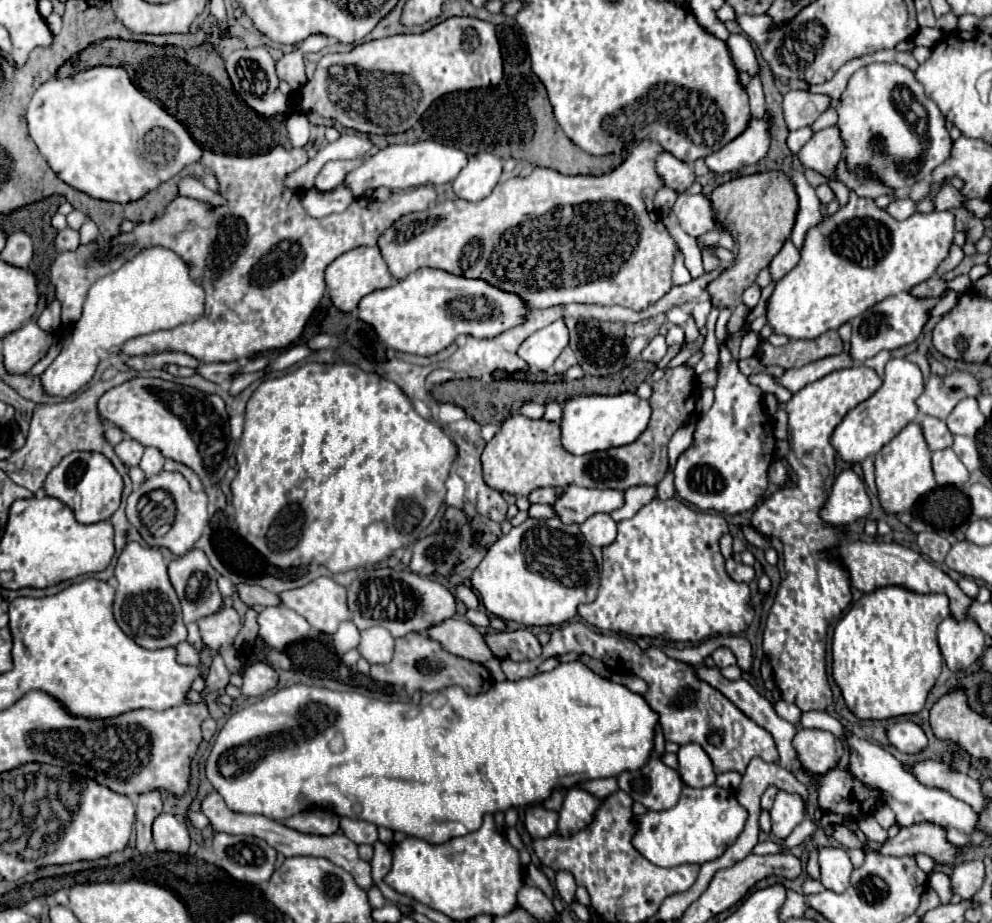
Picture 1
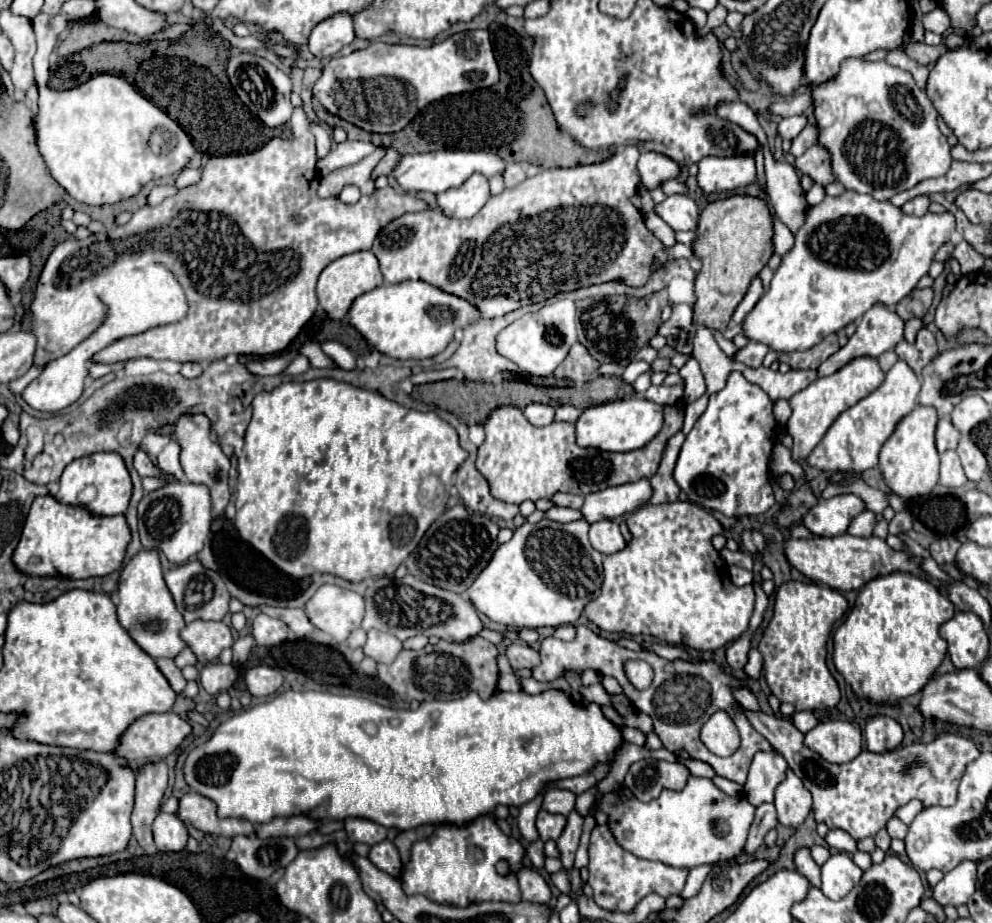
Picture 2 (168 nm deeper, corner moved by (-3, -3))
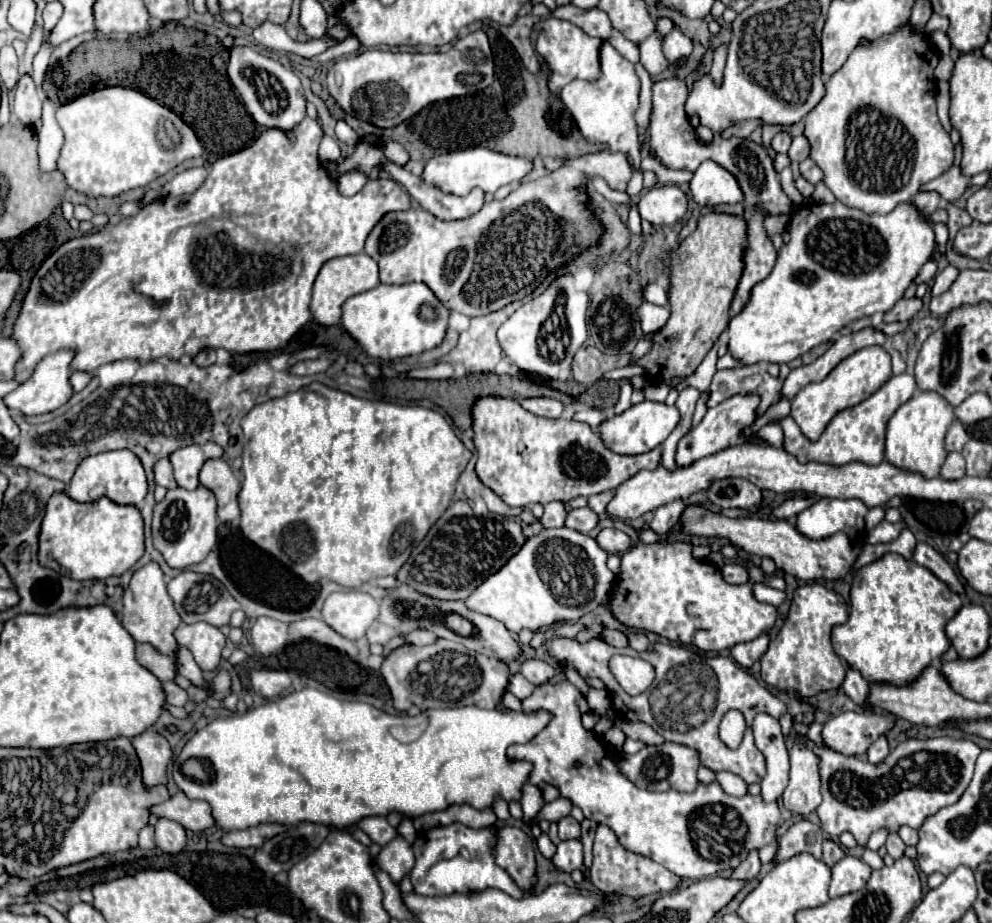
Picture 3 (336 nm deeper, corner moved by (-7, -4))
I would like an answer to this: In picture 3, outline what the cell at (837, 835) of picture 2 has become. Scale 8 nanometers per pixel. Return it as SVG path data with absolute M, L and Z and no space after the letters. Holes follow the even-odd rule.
M881 828L881 830L873 832L873 834L869 836L869 840L867 840L865 848L867 848L867 850L879 850L879 848L885 844L887 836L889 836L889 830L887 830L887 828Z

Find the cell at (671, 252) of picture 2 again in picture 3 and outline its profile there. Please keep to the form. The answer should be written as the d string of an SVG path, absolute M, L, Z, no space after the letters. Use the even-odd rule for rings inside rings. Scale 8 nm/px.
M631 207L627 220L627 227L633 234L641 234L641 217L636 207Z

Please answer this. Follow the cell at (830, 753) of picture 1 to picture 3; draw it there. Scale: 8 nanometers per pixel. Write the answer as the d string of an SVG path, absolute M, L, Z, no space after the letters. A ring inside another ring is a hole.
M843 712L823 726L823 742L845 756L861 756L885 734L895 716L883 712Z

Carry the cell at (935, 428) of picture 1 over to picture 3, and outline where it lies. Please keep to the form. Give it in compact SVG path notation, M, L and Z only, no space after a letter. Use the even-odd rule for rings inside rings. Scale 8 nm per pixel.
M953 420L949 430L947 430L947 436L945 436L945 450L947 452L953 452L953 450L959 452L967 440L969 440L969 434L965 432L965 426L959 420Z

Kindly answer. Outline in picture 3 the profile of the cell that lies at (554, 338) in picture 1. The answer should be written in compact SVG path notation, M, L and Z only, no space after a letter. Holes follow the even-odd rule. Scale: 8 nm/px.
M561 276L555 282L551 282L551 286L539 296L533 298L531 302L527 302L525 306L521 306L499 330L497 330L497 338L499 344L503 348L503 352L525 372L529 374L537 374L543 380L567 380L571 376L571 360L575 356L575 352L583 346L585 338L587 338L587 326L585 326L585 314L589 308L589 296L585 292L579 292L575 288L575 282L571 276Z

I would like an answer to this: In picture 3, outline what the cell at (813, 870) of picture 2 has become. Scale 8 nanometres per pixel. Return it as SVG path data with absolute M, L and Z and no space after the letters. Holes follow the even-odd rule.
M801 820L787 830L783 840L779 842L779 850L777 850L775 858L777 858L777 862L779 860L783 862L783 860L789 860L791 856L797 856L803 852L807 852L815 858L821 858L821 842L823 842L821 828L809 820Z

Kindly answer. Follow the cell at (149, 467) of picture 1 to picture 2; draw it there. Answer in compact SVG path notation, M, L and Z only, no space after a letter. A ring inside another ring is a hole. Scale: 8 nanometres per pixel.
M175 439L169 441L169 445L159 453L157 457L157 465L163 473L169 473L173 475L175 479L183 479L183 469L181 469L181 463L179 463L179 453L181 453L181 447Z

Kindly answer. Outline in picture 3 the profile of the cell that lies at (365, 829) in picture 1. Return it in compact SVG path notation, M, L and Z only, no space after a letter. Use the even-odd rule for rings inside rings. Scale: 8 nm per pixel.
M383 816L363 818L357 826L371 838L371 842L375 842L379 846L385 846L389 840L393 840L397 836L397 830Z

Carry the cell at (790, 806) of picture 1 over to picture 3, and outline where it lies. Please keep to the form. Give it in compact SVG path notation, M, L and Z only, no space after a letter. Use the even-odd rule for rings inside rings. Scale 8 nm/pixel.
M795 742L791 748L791 772L789 786L783 792L783 804L787 810L807 816L821 804L819 792L819 758L803 746L803 742Z

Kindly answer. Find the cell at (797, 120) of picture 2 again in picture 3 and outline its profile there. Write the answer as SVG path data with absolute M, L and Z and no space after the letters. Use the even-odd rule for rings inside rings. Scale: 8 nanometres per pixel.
M787 130L775 134L775 138L773 138L773 142L771 142L771 148L773 148L775 152L787 152L789 146L791 146L791 134L789 134Z

